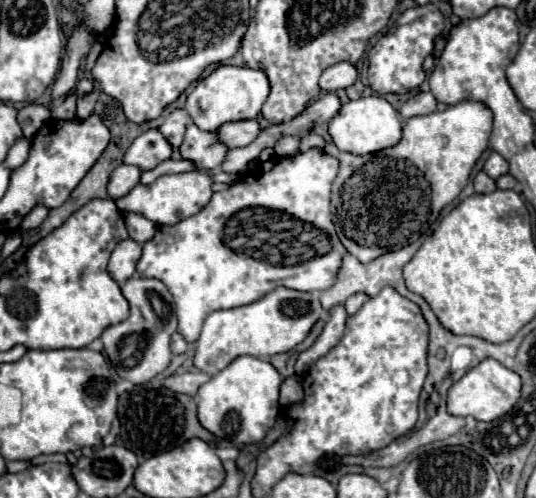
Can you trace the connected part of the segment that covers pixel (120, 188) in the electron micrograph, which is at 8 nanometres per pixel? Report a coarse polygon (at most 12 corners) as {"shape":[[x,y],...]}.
{"shape":[[118,166],[110,174],[108,196],[118,200],[140,182],[136,166]]}

